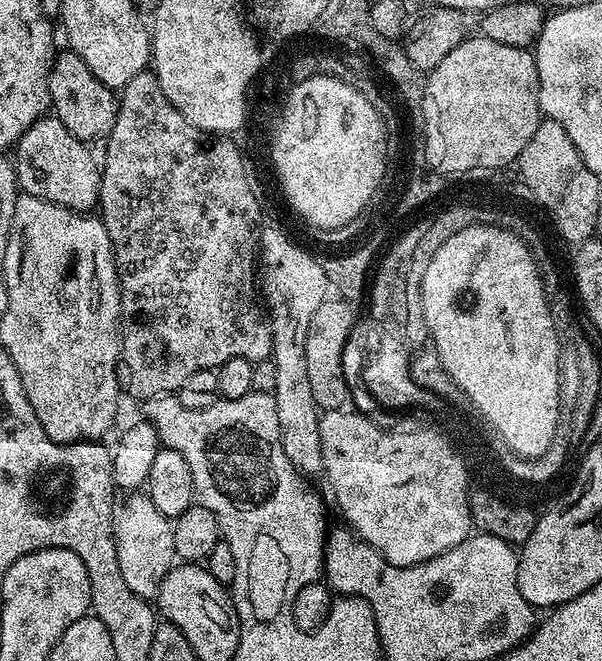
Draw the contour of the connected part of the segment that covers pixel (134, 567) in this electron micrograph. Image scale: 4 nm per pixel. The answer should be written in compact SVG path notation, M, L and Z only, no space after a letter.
M134 492L120 508L117 509L113 517L113 536L115 538L115 550L118 554L118 566L122 573L123 584L130 587L134 594L145 600L155 599L157 590L160 589L161 580L165 577L176 557L174 553L174 527L171 519L162 514L152 502L150 502L147 493Z

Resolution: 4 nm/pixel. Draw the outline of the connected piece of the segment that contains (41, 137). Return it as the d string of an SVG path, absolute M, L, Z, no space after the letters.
M54 114L33 122L14 145L16 183L23 191L43 200L61 204L75 212L91 213L100 198L101 165L92 157L87 143L79 140Z

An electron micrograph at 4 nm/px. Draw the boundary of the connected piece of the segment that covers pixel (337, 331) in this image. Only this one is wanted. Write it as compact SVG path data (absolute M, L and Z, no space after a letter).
M326 298L314 310L314 318L310 318L310 330L306 330L306 371L310 378L309 394L314 398L316 407L321 410L340 410L345 407L348 400L348 380L344 377L344 347L348 344L348 335L352 332L352 323L356 316L352 308L344 300Z

